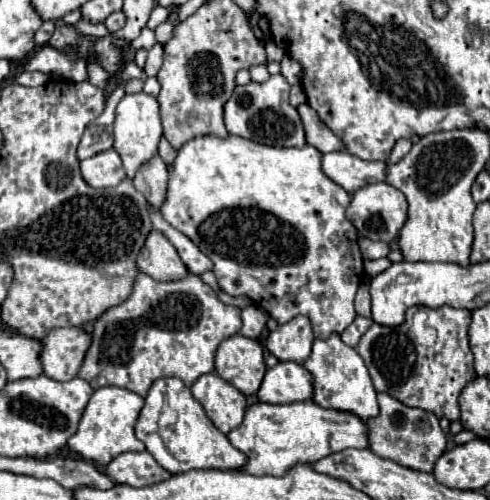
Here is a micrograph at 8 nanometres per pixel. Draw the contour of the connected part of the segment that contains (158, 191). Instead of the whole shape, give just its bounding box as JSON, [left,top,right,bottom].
[132,154,168,208]

